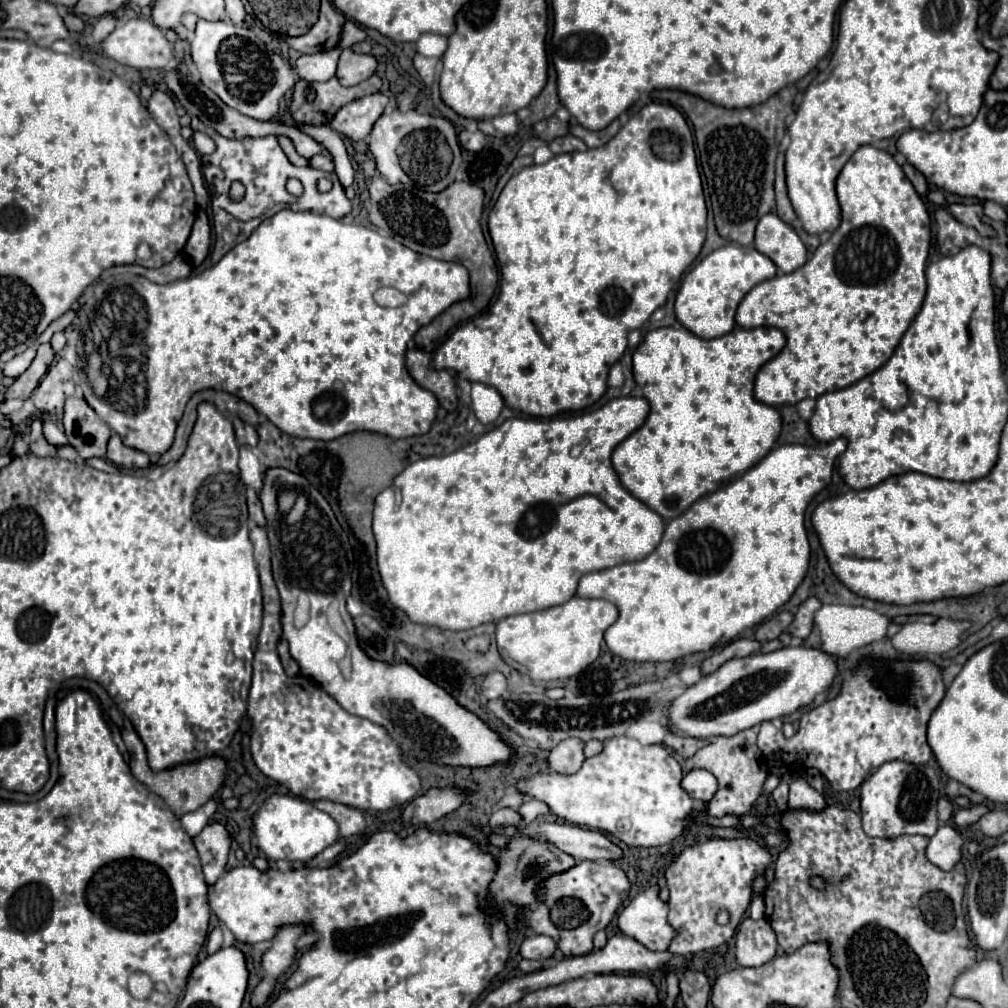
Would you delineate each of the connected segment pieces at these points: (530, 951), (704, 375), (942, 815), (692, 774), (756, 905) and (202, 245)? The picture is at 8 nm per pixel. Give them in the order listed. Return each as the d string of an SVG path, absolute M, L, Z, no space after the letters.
M533 935L527 937L521 947L519 947L519 955L523 959L549 959L555 953L555 941L547 935Z
M659 327L645 335L643 343L633 353L633 375L643 387L645 399L651 403L651 413L643 427L631 433L613 451L613 469L621 485L639 501L657 511L665 521L675 519L699 497L717 491L751 469L767 451L771 451L781 431L781 415L753 397L755 373L763 363L773 359L785 347L785 337L775 327L741 329L735 327L723 337L711 341L693 335L687 329Z
M941 797L939 799L939 805L937 805L937 813L939 813L939 823L947 823L951 817L953 817L953 805L947 797Z
M693 769L693 771L689 771L683 777L681 785L683 785L683 789L695 801L703 801L703 803L711 801L713 795L715 795L715 791L717 791L717 779L709 771L705 771L705 769Z
M755 895L755 897L751 899L749 917L751 917L751 919L763 919L763 917L765 917L765 903L763 903L763 897Z
M201 211L195 219L191 237L185 245L185 255L193 261L193 265L199 265L207 257L209 245L211 245L211 227L209 227L209 219L205 211Z

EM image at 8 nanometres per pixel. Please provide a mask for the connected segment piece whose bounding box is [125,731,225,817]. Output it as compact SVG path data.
M127 731L125 733L125 743L127 743L127 751L131 755L131 773L149 789L153 789L153 793L157 793L169 807L171 811L175 811L177 817L183 817L189 811L197 811L199 807L203 807L223 785L225 779L225 761L217 759L217 757L207 757L195 763L185 763L185 765L177 765L171 767L167 773L153 773L147 765L147 755L145 755L145 747L141 743L141 739L137 737L135 731Z

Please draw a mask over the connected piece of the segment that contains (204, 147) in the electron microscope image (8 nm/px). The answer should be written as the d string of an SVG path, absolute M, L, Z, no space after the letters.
M195 131L195 133L193 133L193 147L195 147L201 155L207 155L207 153L213 153L213 151L215 151L215 141L213 141L209 135Z

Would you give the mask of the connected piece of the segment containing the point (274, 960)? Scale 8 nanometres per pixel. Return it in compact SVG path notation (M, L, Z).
M295 923L295 925L283 925L275 933L271 947L261 957L261 969L263 979L251 993L251 1007L263 1007L277 983L277 979L293 965L295 953L297 953L297 941L307 931L307 925Z

